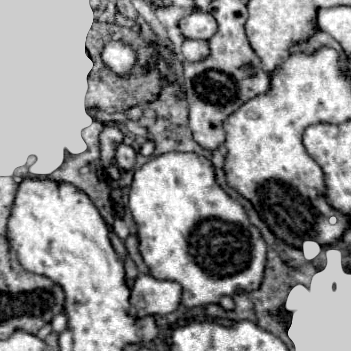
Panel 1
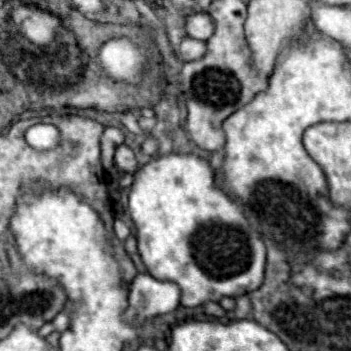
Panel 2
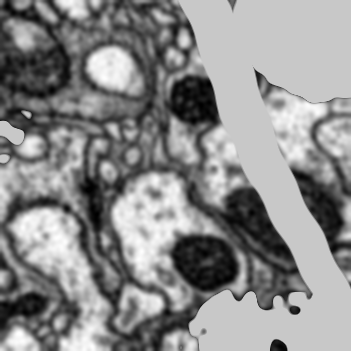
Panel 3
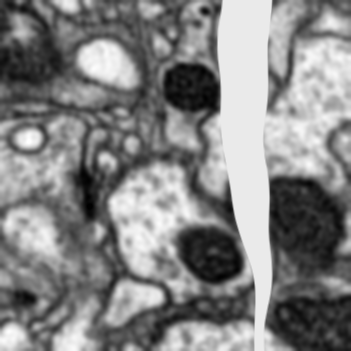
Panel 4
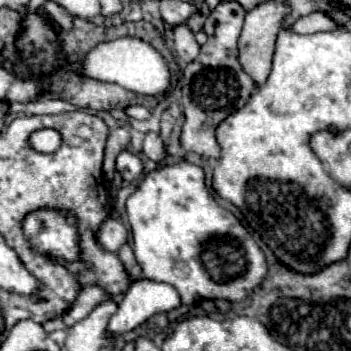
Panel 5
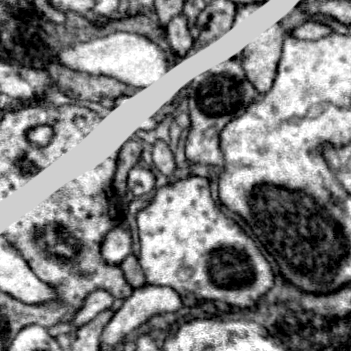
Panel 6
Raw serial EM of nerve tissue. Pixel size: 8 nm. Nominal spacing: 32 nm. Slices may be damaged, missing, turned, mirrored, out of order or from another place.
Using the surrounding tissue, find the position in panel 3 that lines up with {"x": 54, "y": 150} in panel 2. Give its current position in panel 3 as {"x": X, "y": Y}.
{"x": 41, "y": 158}

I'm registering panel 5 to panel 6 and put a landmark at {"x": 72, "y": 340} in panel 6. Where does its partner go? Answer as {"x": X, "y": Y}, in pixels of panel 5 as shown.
{"x": 69, "y": 336}

